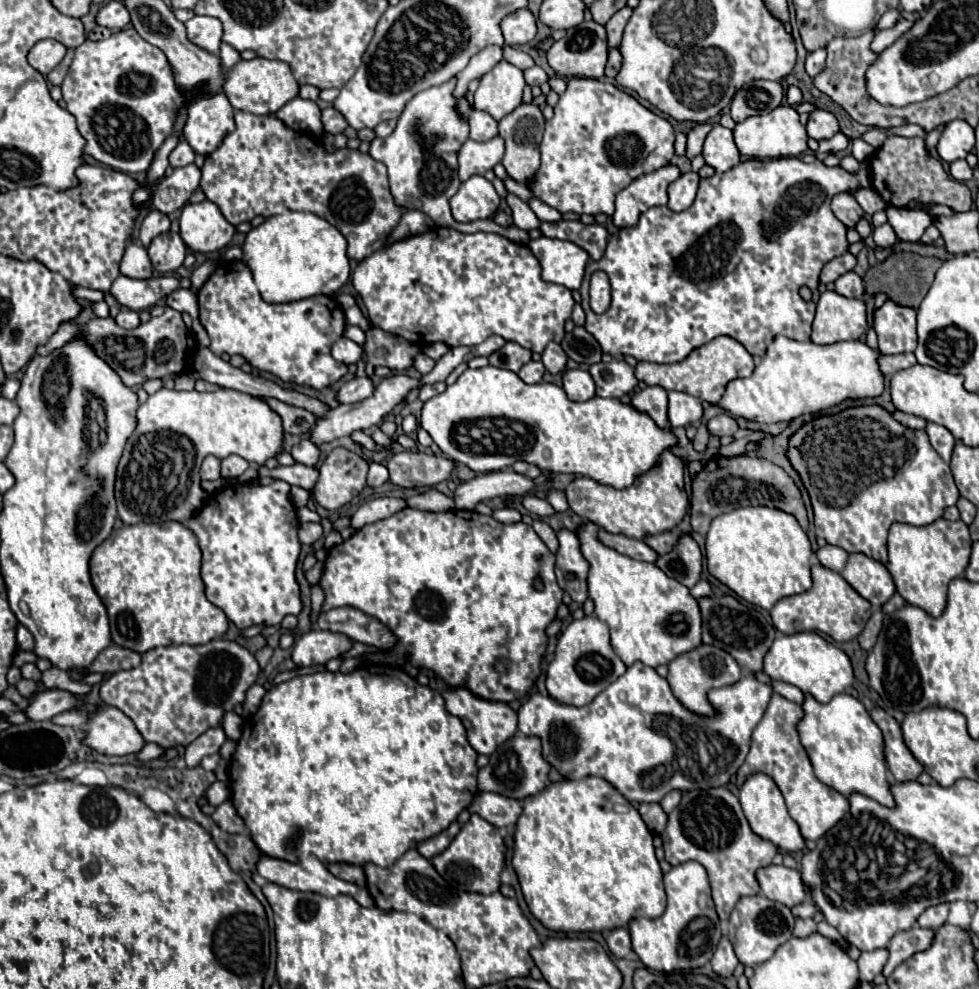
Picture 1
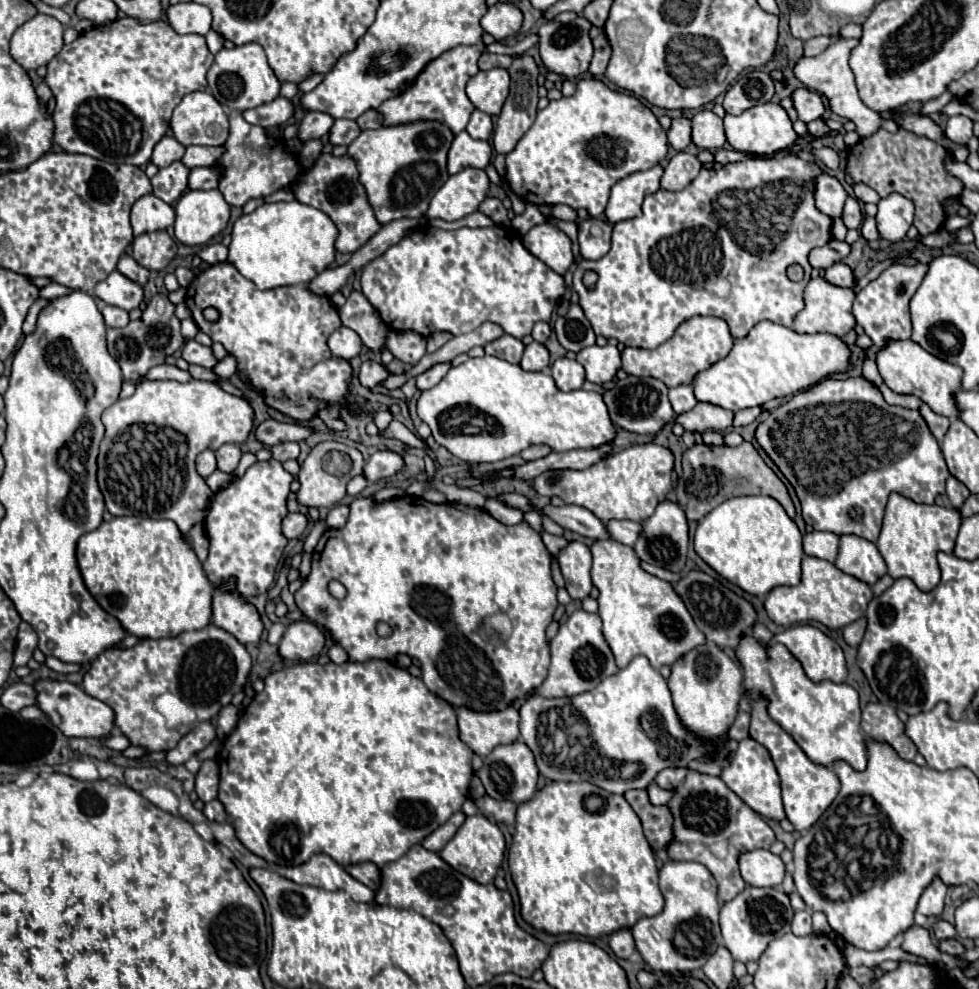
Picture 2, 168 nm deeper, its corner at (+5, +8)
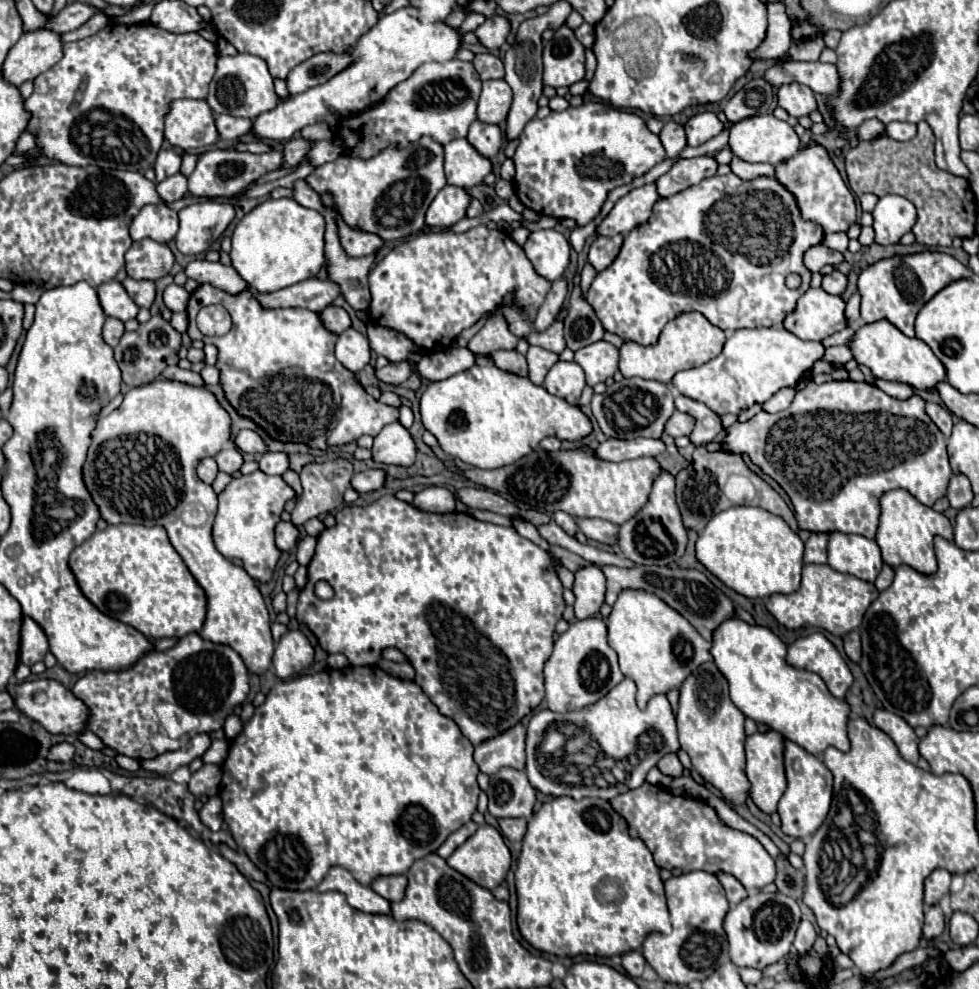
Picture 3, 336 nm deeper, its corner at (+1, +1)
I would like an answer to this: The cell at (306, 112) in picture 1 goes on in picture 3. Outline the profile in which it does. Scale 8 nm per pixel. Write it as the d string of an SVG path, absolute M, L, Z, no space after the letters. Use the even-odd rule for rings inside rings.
M216 114L216 122L218 122L218 132L222 134L222 144L230 144L230 140L240 140L252 134L252 126L254 126L250 118L236 118L224 114Z

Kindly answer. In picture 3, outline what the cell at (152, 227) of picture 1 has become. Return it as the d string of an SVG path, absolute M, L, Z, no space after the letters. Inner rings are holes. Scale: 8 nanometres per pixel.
M148 204L130 224L132 240L152 238L156 242L170 242L178 232L178 212L166 204Z

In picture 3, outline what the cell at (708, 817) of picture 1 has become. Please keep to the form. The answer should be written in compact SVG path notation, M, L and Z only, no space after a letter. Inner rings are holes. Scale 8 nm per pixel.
M718 872L716 876L718 876L720 884L724 886L724 890L726 890L726 898L728 898L728 902L730 902L730 904L738 904L742 898L746 898L746 896L748 896L746 888L744 888L744 886L742 886L742 884L732 876L732 874Z

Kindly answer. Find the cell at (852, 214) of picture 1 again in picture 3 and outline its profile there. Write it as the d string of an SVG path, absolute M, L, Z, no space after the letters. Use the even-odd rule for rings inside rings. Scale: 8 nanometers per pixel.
M812 144L800 150L796 156L788 158L786 162L778 164L774 178L778 178L798 198L798 208L802 210L802 218L818 222L826 234L846 232L856 222L854 196L840 178L836 166L832 164L828 152L822 146Z

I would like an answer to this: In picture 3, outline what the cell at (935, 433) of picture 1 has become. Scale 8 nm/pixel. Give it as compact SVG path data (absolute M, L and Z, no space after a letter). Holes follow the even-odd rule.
M928 402L926 404L926 414L930 416L930 420L940 428L940 432L944 434L944 438L950 438L950 432L952 432L952 414L946 410L946 408L942 408L942 406L938 406L938 404L932 404L932 402Z

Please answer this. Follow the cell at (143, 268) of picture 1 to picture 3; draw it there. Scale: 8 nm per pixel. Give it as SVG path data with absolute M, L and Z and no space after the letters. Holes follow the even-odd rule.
M126 276L122 286L126 288L126 292L130 294L130 298L140 306L140 308L150 308L150 304L154 302L154 282L150 280L136 280Z

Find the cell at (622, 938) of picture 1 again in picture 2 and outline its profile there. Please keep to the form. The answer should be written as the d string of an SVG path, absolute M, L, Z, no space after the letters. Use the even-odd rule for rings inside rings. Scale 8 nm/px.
M622 929L622 931L616 931L610 935L610 949L614 951L616 957L620 959L628 959L634 951L636 951L636 945L634 945L634 937L628 929Z

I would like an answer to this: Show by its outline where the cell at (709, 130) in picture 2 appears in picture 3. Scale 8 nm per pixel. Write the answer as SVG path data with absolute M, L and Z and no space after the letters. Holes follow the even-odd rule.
M702 112L690 118L684 128L688 136L688 146L700 146L710 138L718 136L724 130L724 124L716 118L714 112Z

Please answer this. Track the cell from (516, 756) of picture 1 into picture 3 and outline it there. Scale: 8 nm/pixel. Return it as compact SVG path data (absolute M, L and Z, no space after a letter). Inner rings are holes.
M500 768L490 776L488 794L488 812L494 818L532 818L536 790L528 782L524 770L516 768Z

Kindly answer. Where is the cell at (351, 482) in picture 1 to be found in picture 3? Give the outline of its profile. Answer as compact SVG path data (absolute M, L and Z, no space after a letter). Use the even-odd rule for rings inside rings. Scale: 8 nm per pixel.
M338 458L338 460L328 460L328 462L322 462L322 464L306 464L300 472L300 480L302 480L302 488L304 488L304 494L300 498L300 502L296 504L296 508L292 510L292 524L300 526L304 524L306 520L310 518L322 518L330 512L336 512L344 506L344 492L346 488L350 488L350 480L354 476L354 468L352 468L352 462L344 460L344 458Z

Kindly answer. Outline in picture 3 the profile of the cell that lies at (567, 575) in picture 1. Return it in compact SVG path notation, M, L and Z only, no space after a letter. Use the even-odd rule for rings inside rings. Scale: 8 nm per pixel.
M590 564L590 566L582 566L574 572L576 580L574 580L574 596L576 596L576 602L574 602L574 612L576 612L576 618L590 618L594 616L600 606L604 604L604 592L606 592L606 576L604 572Z

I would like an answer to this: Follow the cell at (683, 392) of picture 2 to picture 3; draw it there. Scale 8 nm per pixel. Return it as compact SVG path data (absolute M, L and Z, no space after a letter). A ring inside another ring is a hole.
M676 394L674 404L676 404L676 410L686 412L686 414L696 418L696 428L689 436L689 439L692 440L692 444L695 446L712 442L718 432L722 430L720 416L714 414L710 408L706 408L702 402L692 400L688 396L682 396L682 394Z

